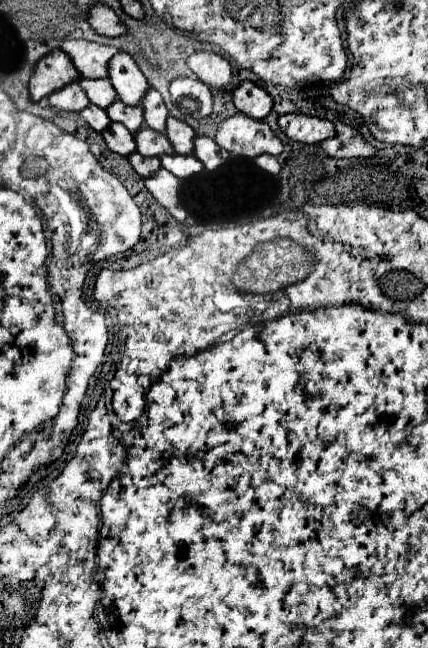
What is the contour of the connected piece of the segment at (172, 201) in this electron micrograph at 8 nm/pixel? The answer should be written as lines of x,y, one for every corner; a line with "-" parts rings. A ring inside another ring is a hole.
160,169
158,175
148,177
148,179
144,181
144,185
146,185
146,189
154,195
154,199
156,199
162,207
166,207
166,209
170,211
170,215
172,215
176,221
180,221
180,223
186,221
186,215
188,215
188,213
186,213
186,209
184,209
182,203
180,203
180,179
176,179
170,171

